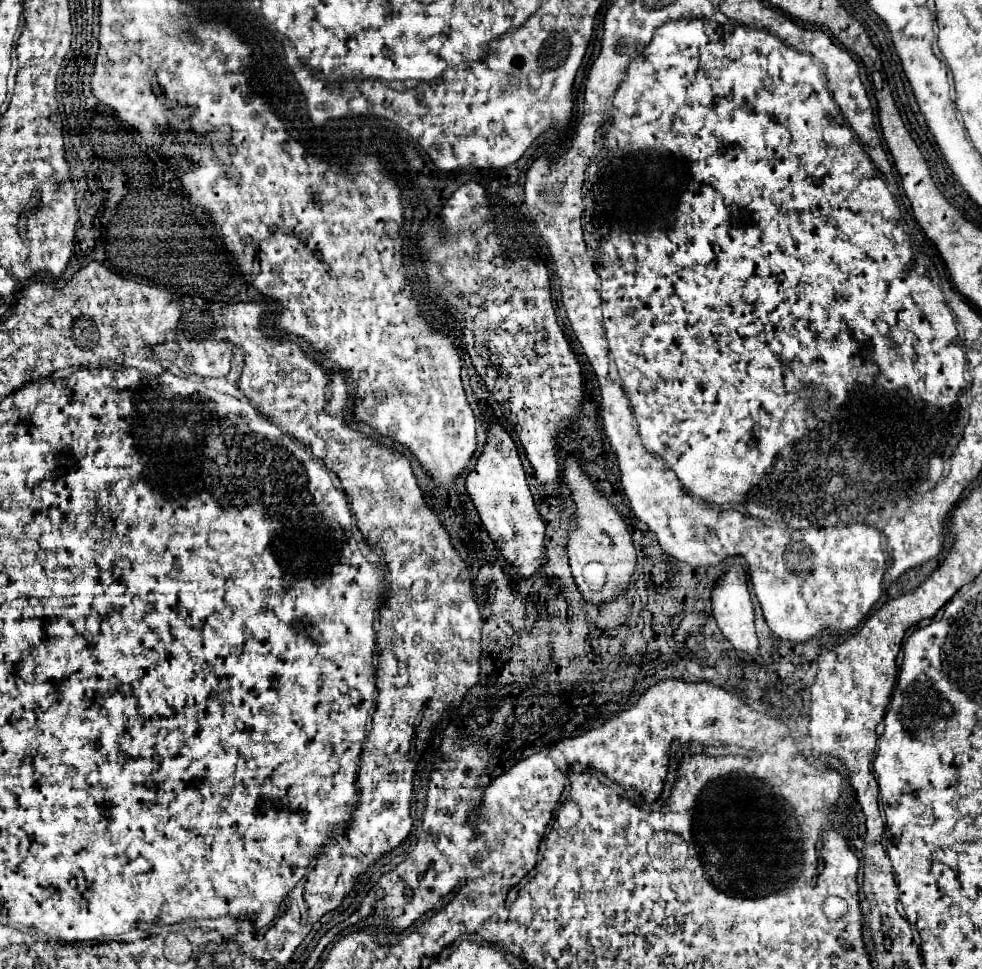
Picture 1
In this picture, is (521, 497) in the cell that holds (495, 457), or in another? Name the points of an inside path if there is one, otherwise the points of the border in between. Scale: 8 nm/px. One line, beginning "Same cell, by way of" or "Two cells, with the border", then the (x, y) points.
Same cell, by way of (508, 478)

